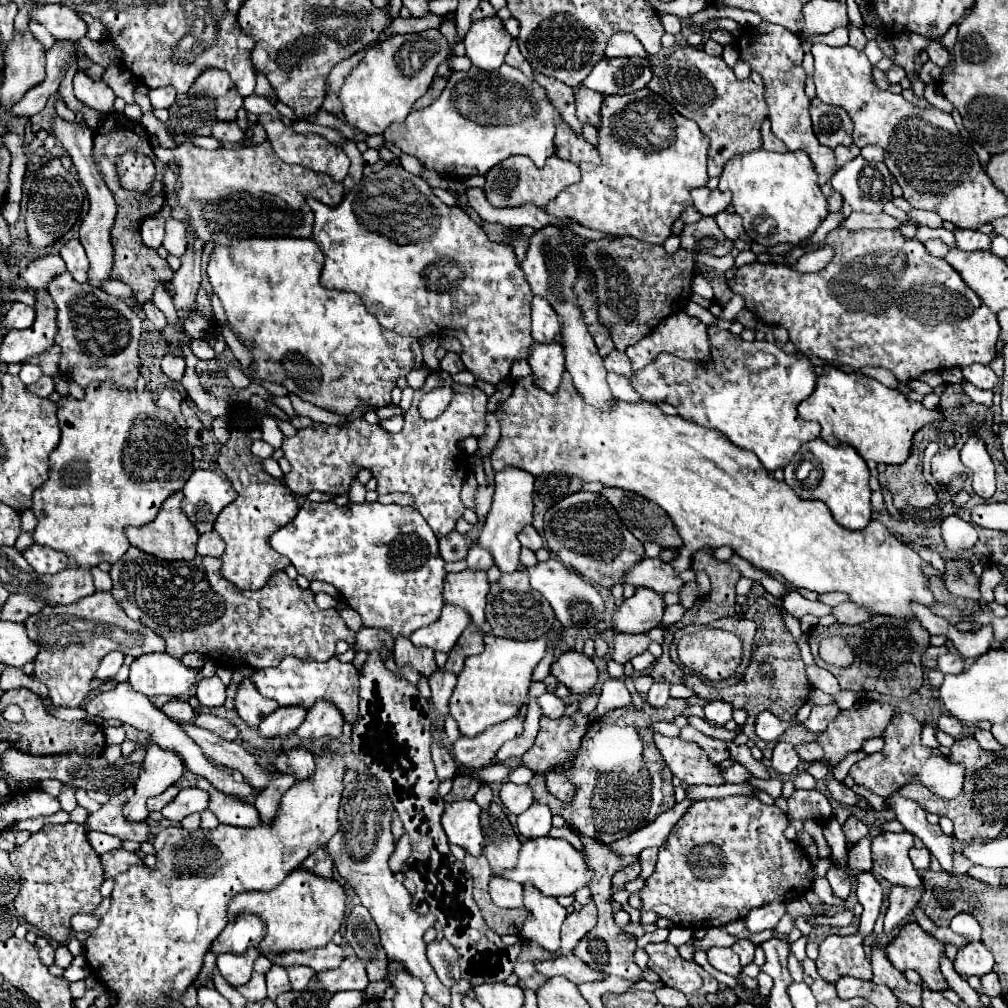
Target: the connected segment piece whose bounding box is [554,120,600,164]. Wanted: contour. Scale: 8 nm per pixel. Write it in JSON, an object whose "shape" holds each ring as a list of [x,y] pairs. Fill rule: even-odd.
{"shape":[[[564,120],[556,124],[556,136],[554,136],[554,144],[556,144],[556,154],[564,160],[570,162],[600,162],[600,156],[596,152],[596,148],[586,142],[584,136],[576,134]]]}

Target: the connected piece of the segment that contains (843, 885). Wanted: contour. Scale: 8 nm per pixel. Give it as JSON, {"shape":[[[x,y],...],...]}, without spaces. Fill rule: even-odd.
{"shape":[[[830,866],[826,878],[828,878],[828,882],[830,882],[832,890],[834,890],[834,896],[848,898],[848,894],[850,894],[850,874],[838,870],[836,866]]]}

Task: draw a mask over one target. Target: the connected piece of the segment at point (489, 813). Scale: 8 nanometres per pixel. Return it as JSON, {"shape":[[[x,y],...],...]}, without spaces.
{"shape":[[[492,802],[488,810],[480,814],[480,824],[484,830],[484,856],[488,858],[494,874],[502,874],[504,868],[514,868],[518,860],[520,840],[508,822],[502,804]]]}

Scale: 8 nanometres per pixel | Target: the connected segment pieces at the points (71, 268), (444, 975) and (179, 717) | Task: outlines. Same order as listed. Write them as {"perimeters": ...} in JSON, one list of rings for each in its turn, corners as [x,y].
{"perimeters":[[[[66,240],[62,246],[60,246],[60,256],[62,260],[66,262],[66,268],[68,272],[72,274],[72,278],[76,282],[86,282],[86,270],[88,270],[88,258],[86,258],[86,252],[80,244],[80,240]]],[[[448,940],[432,942],[428,944],[428,962],[432,964],[434,972],[438,974],[440,982],[444,986],[452,986],[460,980],[460,966],[458,966],[458,954],[452,948]]],[[[170,700],[162,706],[162,712],[172,718],[174,722],[190,722],[194,720],[196,712],[190,708],[188,702],[182,702],[182,700]]]]}

